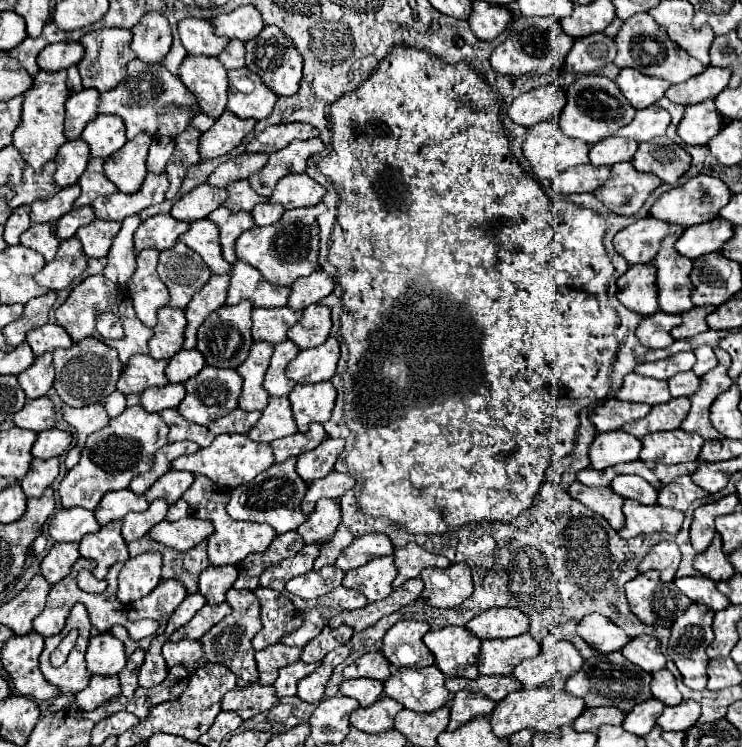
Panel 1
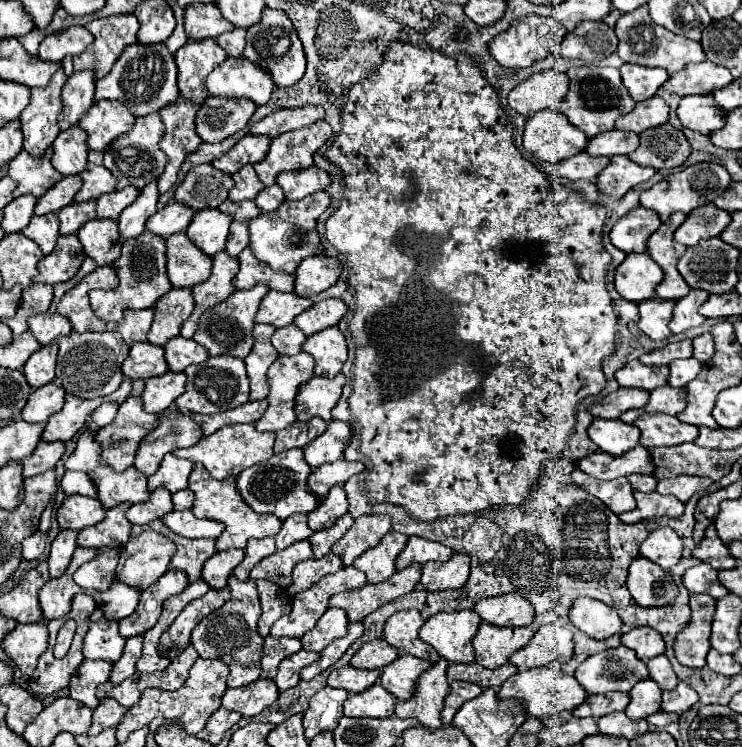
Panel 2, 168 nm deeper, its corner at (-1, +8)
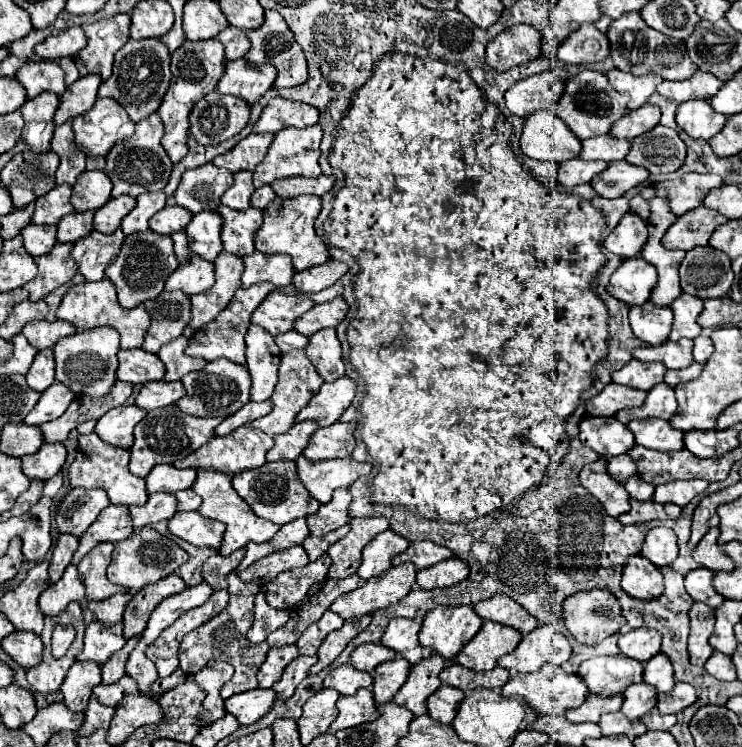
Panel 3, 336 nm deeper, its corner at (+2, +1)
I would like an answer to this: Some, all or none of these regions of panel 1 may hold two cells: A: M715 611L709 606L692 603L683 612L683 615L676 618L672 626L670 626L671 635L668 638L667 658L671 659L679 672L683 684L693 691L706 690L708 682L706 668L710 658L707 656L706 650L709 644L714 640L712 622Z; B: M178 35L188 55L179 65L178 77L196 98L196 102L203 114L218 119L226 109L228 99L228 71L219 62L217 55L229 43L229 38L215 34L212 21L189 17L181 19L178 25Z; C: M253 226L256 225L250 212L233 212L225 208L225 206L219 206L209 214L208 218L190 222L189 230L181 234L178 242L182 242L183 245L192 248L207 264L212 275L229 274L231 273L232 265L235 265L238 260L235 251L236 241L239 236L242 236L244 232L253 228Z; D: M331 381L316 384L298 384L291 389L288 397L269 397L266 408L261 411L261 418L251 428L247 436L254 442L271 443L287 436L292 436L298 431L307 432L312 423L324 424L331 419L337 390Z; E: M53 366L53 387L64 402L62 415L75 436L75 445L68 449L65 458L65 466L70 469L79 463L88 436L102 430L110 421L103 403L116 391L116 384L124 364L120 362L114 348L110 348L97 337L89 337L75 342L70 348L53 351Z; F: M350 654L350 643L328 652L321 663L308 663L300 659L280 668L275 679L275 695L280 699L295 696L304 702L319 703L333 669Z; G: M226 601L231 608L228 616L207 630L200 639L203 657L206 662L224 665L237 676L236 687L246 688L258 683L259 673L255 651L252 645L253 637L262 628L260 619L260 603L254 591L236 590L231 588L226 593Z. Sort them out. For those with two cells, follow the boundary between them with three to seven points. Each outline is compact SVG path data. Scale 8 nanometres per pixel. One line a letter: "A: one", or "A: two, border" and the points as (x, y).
A: one
B: two, border (188, 55), (212, 55), (215, 57)
C: two, border (207, 219), (218, 228), (221, 254), (232, 264)
D: two, border (288, 396), (292, 418), (298, 430)
E: two, border (64, 404), (72, 406), (82, 406), (96, 402), (102, 404)
F: two, border (319, 663), (296, 684), (296, 694)
G: one

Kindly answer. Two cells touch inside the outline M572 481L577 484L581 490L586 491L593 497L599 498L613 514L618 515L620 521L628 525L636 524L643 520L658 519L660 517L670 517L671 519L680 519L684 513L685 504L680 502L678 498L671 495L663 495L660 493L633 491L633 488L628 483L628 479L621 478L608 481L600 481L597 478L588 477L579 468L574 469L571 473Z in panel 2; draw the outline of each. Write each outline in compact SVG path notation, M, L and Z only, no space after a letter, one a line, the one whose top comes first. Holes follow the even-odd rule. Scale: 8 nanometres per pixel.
M579 468L571 473L571 479L581 490L599 498L613 514L619 515L636 508L633 488L628 483L628 479L600 481L597 478L588 477Z
M633 491L636 508L618 515L620 521L628 525L636 524L643 520L658 519L660 517L670 517L680 519L684 513L685 504L678 498L660 493Z

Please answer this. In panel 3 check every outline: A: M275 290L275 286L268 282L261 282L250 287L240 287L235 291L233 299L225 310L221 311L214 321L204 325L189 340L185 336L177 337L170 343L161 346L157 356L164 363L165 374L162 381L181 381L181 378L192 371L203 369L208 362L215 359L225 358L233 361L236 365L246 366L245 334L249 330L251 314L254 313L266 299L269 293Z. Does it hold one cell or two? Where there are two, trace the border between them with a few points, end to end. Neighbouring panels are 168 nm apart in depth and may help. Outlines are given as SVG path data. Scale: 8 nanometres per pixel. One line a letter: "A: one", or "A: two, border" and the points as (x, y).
A: two, border (188, 340), (184, 351), (190, 356), (201, 357), (207, 362)

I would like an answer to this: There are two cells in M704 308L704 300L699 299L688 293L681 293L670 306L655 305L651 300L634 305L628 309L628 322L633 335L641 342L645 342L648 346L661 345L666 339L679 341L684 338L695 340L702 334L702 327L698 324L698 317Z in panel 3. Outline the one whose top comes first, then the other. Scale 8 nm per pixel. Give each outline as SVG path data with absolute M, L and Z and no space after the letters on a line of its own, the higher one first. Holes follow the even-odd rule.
M681 293L671 303L673 321L669 339L679 341L684 338L695 340L702 334L702 327L698 324L698 317L704 308L704 300L688 293Z
M651 300L628 309L628 322L633 335L648 346L661 345L668 339L673 318L671 306L661 307Z

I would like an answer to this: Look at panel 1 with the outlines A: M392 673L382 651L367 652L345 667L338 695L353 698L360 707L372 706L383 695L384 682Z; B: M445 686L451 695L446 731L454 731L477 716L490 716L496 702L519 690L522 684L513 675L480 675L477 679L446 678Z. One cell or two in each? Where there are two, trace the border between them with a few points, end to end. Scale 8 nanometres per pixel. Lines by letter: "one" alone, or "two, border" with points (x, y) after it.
A: two, border (344, 679), (371, 677), (380, 679), (383, 682)
B: two, border (451, 696), (460, 689), (469, 689), (483, 693), (495, 702)

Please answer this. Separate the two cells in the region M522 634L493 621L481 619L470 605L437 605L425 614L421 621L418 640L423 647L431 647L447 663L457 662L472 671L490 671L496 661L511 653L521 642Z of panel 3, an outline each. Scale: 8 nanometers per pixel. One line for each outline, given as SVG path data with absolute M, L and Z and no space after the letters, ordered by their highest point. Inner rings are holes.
M437 605L421 621L418 640L423 647L431 647L447 663L454 662L457 653L483 626L473 606Z
M484 621L475 637L457 653L454 662L472 671L490 671L498 659L517 648L521 638L522 634L513 627Z

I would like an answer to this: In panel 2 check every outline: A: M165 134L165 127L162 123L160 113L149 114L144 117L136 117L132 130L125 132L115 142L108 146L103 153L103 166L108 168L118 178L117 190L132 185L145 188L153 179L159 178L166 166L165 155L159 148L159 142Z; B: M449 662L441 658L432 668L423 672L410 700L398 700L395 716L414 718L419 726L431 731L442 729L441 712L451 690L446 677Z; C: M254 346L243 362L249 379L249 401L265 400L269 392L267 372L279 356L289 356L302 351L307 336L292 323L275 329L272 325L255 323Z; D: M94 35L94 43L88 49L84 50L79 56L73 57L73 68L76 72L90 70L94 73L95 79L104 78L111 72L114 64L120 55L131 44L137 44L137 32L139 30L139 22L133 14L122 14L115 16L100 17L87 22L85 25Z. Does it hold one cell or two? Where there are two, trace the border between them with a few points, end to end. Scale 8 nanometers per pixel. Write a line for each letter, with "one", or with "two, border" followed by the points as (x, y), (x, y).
A: one
B: one
C: two, border (275, 329), (271, 335), (270, 343), (279, 355)
D: one

